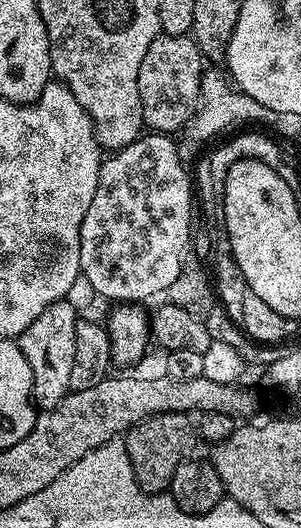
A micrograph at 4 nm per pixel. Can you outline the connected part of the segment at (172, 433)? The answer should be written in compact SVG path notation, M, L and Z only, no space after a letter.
M162 413L152 415L141 423L136 423L123 436L130 465L134 469L136 483L143 491L164 493L172 486L172 478L185 459L193 454L192 446L198 443L198 435L187 414Z

